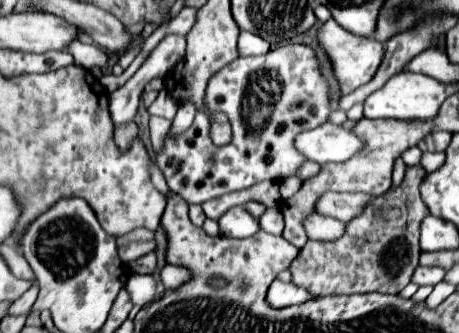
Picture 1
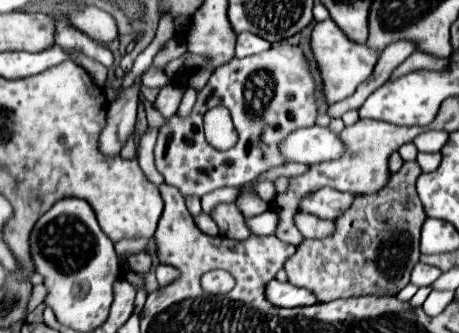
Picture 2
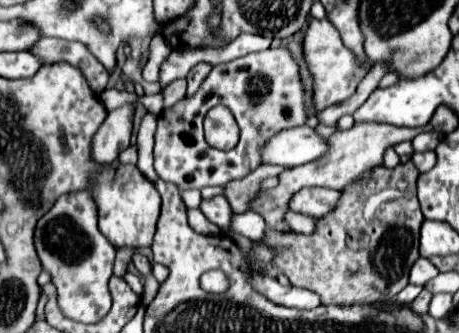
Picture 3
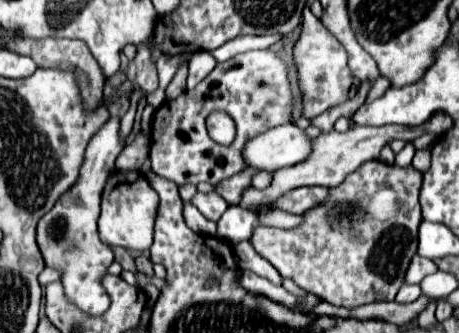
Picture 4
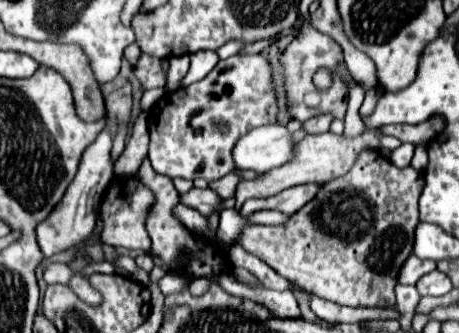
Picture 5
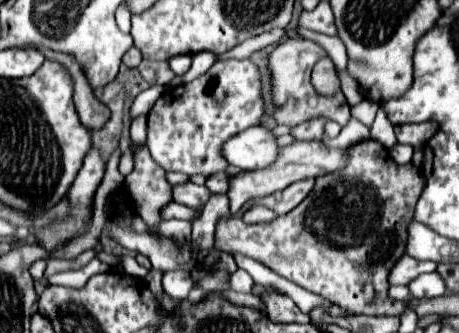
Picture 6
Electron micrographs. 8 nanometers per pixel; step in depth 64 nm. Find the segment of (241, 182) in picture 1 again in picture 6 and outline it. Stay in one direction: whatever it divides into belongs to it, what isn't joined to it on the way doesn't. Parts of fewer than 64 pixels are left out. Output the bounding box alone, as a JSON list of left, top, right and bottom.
[146,58,264,178]

